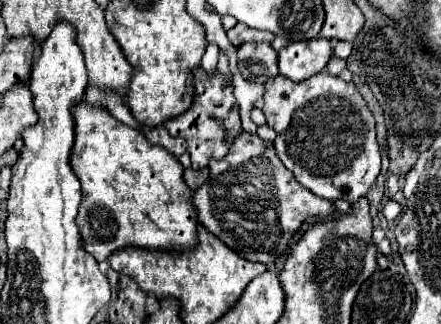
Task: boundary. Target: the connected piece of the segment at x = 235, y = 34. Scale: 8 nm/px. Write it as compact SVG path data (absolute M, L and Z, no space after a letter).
M236 23L232 29L228 29L228 39L232 41L232 45L240 45L244 41L274 41L274 33L270 31L258 31L258 29L250 29L248 25Z

